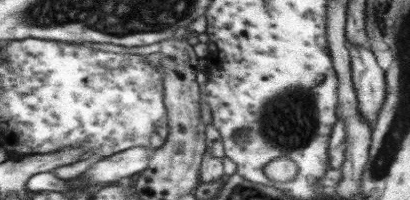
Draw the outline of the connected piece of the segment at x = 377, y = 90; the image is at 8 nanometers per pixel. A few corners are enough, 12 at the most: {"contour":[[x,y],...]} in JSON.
{"contour":[[347,43],[362,117],[373,125],[386,71],[368,47]]}

